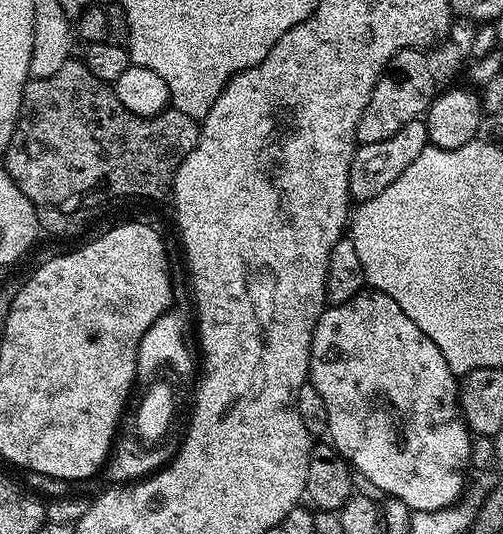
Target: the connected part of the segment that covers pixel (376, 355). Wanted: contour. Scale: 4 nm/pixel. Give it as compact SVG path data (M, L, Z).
M366 288L344 304L327 305L312 332L308 382L324 398L328 438L334 449L383 495L398 498L412 512L453 507L459 501L472 445L470 429L458 408L459 379L440 356L440 348L404 316L392 296Z

